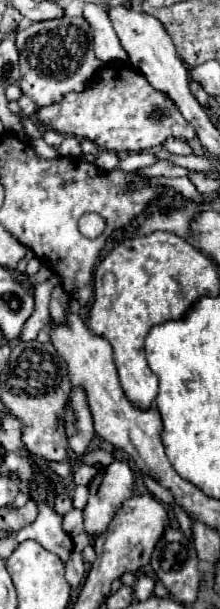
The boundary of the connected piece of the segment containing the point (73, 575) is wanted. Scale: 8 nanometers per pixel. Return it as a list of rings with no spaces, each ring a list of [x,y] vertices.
[[[73,553],[73,555],[71,555],[71,559],[69,559],[69,563],[67,563],[67,575],[65,575],[65,577],[67,577],[69,585],[71,585],[71,591],[77,591],[79,585],[81,585],[81,581],[83,581],[83,577],[86,577],[83,557],[81,557],[79,553]]]

